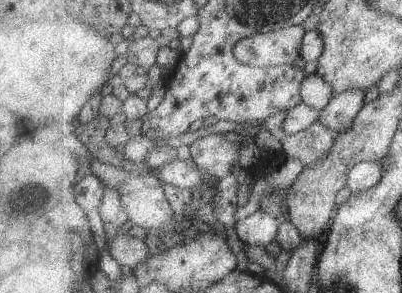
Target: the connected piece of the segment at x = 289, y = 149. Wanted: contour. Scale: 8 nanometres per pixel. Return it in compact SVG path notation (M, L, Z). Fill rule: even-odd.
M286 110L279 111L273 117L268 117L262 125L283 144L283 152L300 160L304 166L314 165L320 159L327 159L334 146L336 133L320 121L316 121L310 128L298 134L286 134L283 131L283 121L287 113Z

